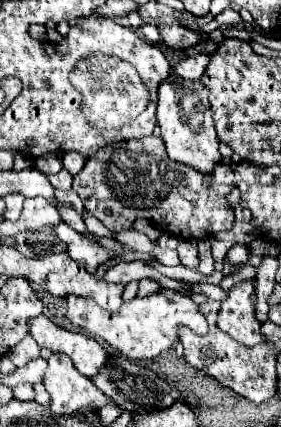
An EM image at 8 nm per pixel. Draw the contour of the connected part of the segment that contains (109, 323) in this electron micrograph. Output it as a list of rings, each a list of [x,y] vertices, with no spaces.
[[[161,290],[147,298],[135,298],[121,306],[121,312],[109,312],[97,306],[90,298],[69,296],[63,299],[67,309],[66,318],[85,332],[91,332],[95,338],[103,338],[109,346],[113,346],[121,356],[129,360],[137,358],[155,358],[161,352],[169,350],[175,342],[179,342],[179,328],[185,326],[191,332],[205,336],[209,332],[205,316],[199,312],[199,306],[185,294],[173,290]]]

